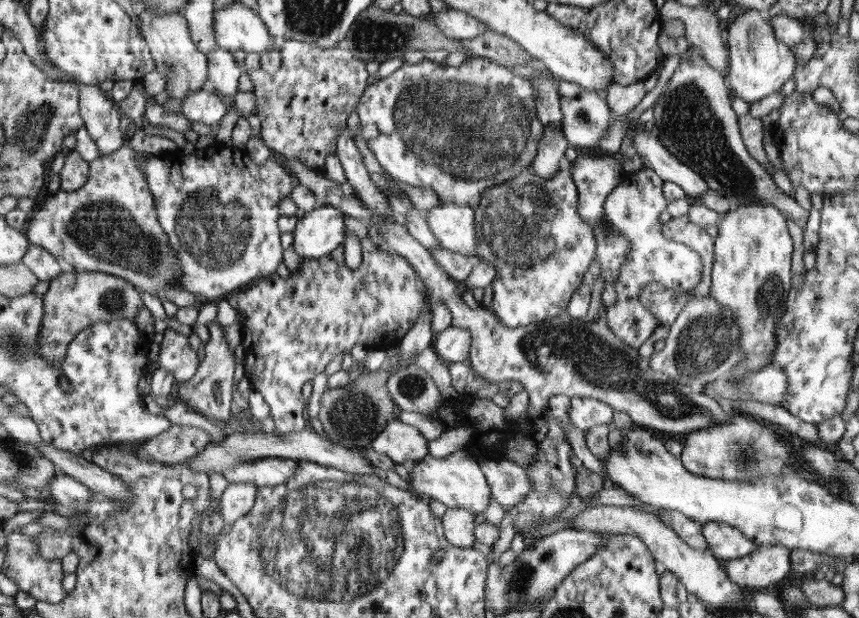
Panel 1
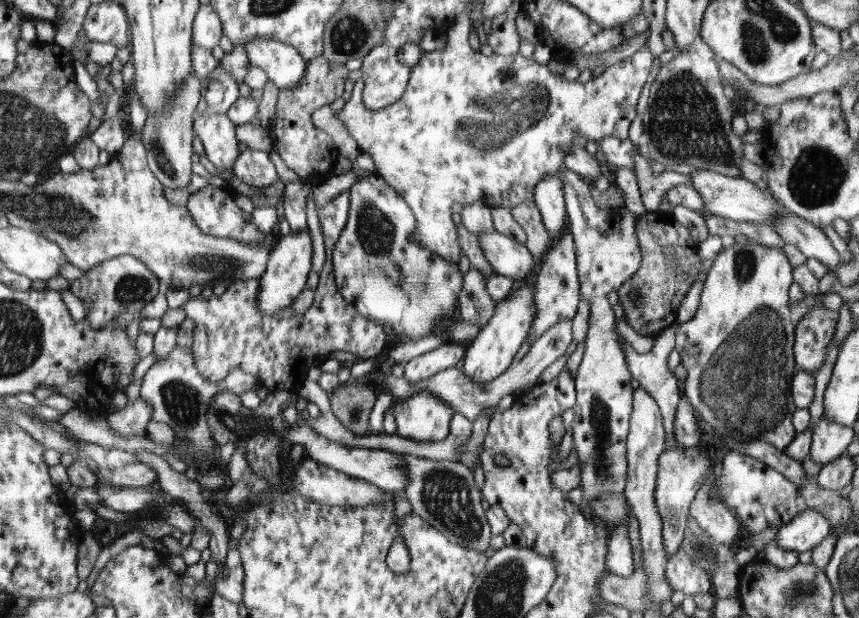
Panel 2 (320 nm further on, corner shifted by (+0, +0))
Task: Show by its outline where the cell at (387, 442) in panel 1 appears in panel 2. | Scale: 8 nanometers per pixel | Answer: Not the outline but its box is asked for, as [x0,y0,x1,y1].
[390,391,454,441]

